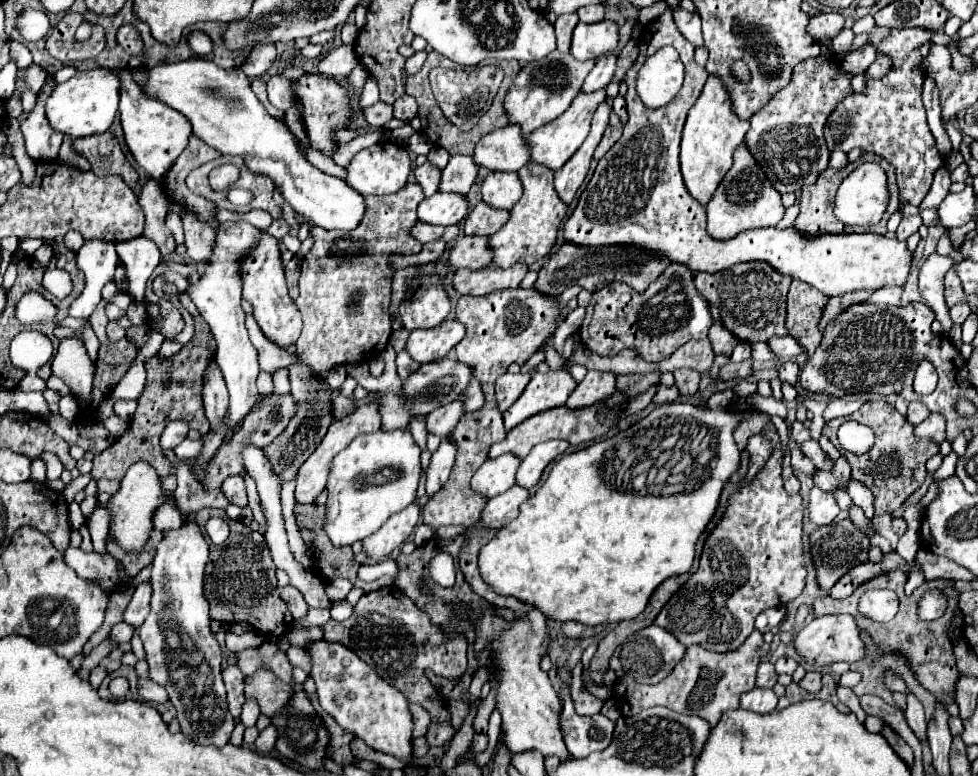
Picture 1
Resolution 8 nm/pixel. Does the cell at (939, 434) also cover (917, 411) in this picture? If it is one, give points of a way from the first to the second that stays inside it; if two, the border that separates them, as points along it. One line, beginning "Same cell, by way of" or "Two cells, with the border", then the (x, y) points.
Two cells, with the border (915, 427), (918, 424), (920, 424), (920, 422), (923, 422), (931, 413)

